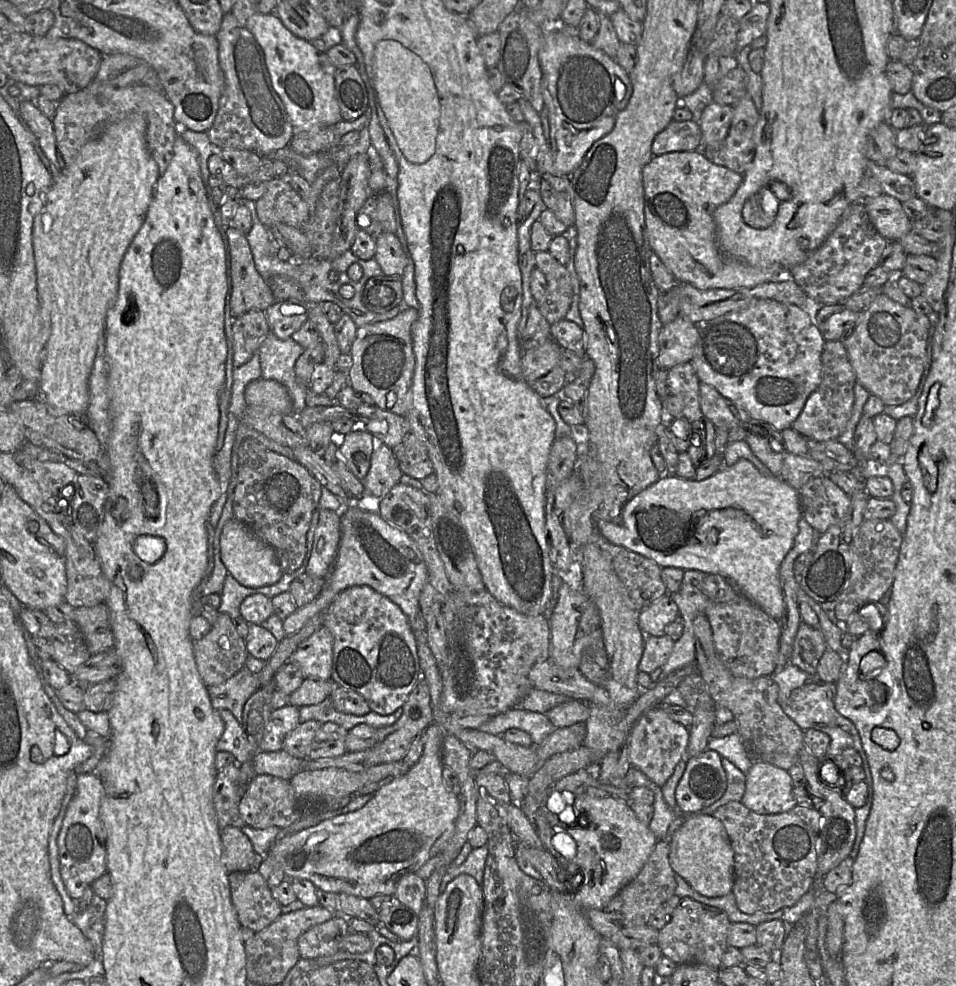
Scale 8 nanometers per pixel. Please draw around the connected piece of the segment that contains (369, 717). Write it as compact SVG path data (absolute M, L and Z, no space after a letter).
M330 697L317 704L299 707L299 714L301 723L308 720L315 720L320 723L333 722L342 726L348 731L354 726L363 723L373 727L373 719L385 717L375 712L354 717L348 716L334 708Z

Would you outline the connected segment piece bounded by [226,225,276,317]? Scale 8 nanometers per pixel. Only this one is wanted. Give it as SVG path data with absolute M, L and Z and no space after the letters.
M228 225L230 308L234 317L251 310L266 311L276 303L267 281L257 271L246 234Z

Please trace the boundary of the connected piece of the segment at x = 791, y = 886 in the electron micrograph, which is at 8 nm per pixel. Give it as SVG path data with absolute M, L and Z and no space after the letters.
M740 801L729 802L719 807L712 816L724 825L734 852L732 893L740 911L745 914L773 913L794 906L811 889L818 876L817 839L823 820L818 809L797 805L784 813L762 815L751 811Z

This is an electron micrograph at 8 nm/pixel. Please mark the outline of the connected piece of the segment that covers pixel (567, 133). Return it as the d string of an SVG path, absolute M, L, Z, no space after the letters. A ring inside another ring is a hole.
M557 27L545 28L539 63L554 164L559 172L570 176L594 142L612 130L616 115L627 106L632 94L630 75L602 50L594 48L578 35L561 32ZM616 80L621 80L626 87L623 99L617 99L615 95Z

